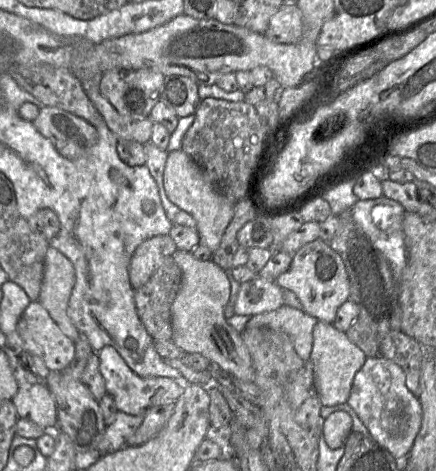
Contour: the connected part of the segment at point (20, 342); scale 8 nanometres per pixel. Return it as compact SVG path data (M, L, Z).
M38 300L30 301L14 331L6 337L8 345L22 348L39 356L52 371L62 371L74 357L74 342L61 331Z

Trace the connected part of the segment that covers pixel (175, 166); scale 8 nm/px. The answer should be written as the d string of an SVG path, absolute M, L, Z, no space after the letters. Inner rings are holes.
M181 149L168 152L164 170L164 187L170 201L190 214L196 221L200 244L213 254L234 216L235 203L219 191L203 170Z

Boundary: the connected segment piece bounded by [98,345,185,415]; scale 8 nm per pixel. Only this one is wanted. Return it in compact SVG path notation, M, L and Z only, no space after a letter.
M104 346L98 356L99 370L104 378L107 394L113 398L120 412L130 415L144 414L151 407L175 403L185 390L185 386L179 386L171 378L139 376L131 370L113 346Z

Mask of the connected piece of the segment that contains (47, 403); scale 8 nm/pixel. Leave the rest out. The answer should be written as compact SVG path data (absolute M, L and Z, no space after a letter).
M43 381L20 387L11 400L19 418L29 419L45 430L57 428L56 403Z

